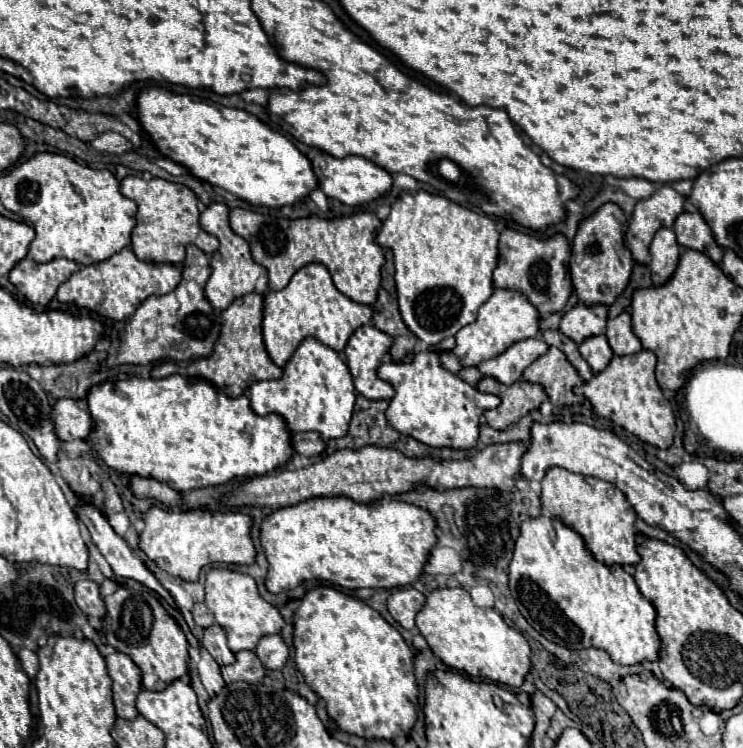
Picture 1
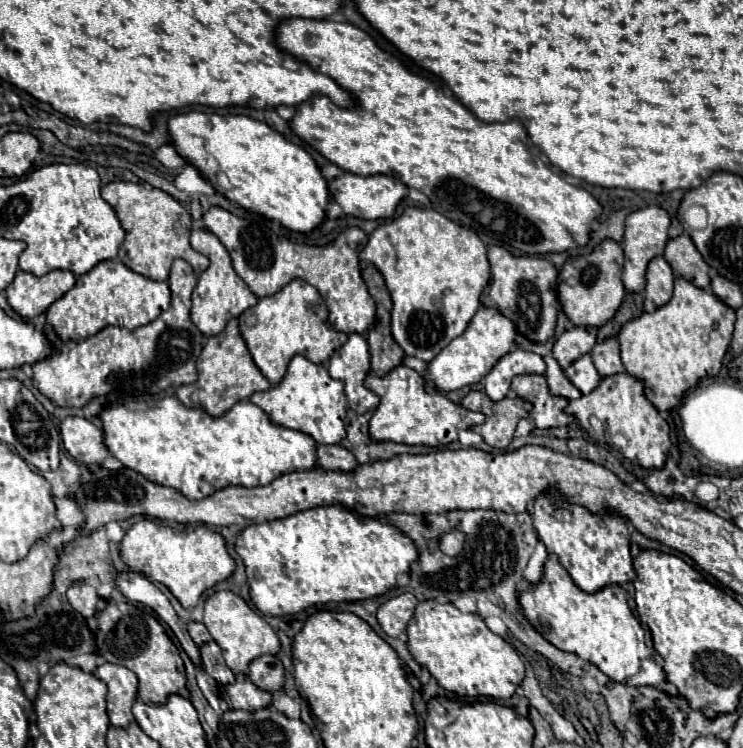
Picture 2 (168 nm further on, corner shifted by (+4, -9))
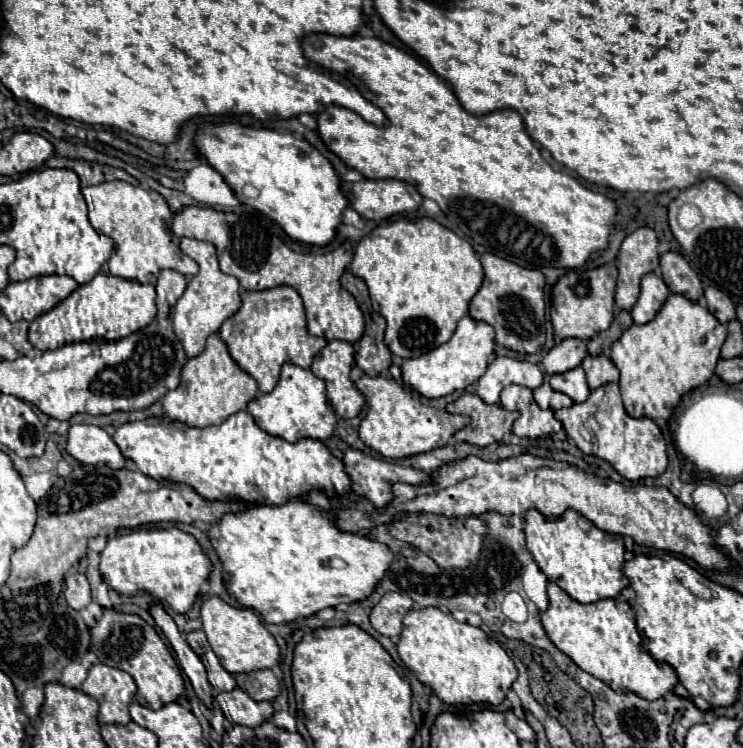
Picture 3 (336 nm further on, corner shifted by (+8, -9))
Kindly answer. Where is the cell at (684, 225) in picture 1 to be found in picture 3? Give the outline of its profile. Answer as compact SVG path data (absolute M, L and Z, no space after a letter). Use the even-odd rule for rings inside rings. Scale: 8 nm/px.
M666 252L660 256L660 268L662 278L668 284L668 288L676 294L684 294L690 300L700 300L704 290L700 286L698 274L690 268L690 264L684 260L678 252Z

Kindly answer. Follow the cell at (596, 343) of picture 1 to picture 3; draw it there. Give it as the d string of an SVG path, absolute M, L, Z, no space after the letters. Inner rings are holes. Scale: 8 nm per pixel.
M582 366L562 374L554 374L550 378L550 384L554 390L568 394L574 402L584 402L590 396L590 386L586 382L586 372L582 370Z

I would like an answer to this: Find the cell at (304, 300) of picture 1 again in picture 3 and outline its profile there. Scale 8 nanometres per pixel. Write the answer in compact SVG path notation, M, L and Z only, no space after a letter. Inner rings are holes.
M278 286L260 292L242 292L242 306L222 324L220 336L226 342L230 356L236 360L236 364L252 378L256 378L260 392L274 390L284 362L290 360L302 368L310 368L310 362L314 360L318 350L328 344L326 338L314 338L308 332L302 296L292 286Z

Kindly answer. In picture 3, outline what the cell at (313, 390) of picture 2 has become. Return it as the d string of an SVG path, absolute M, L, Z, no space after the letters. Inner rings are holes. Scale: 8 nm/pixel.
M286 362L282 366L282 374L278 380L278 386L268 394L258 394L246 408L256 424L278 438L284 438L288 442L298 442L302 438L314 438L326 442L336 426L336 414L326 398L326 382L312 374L306 368L300 368L292 362Z

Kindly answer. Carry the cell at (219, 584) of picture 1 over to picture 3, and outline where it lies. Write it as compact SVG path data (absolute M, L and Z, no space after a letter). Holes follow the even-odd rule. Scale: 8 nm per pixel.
M210 596L202 604L200 616L202 616L202 628L208 636L208 642L214 650L214 654L220 658L220 664L230 674L272 668L280 660L280 648L278 648L274 636L266 630L266 626L260 622L260 618L256 616L254 610L234 608L234 606L226 604L220 596Z

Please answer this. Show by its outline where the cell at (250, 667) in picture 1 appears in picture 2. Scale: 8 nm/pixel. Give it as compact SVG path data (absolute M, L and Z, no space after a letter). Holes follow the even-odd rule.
M244 674L236 676L236 682L226 686L226 696L230 698L230 708L234 710L246 710L246 712L256 712L262 710L266 706L270 706L272 702L272 694L258 690L250 678L246 678Z

